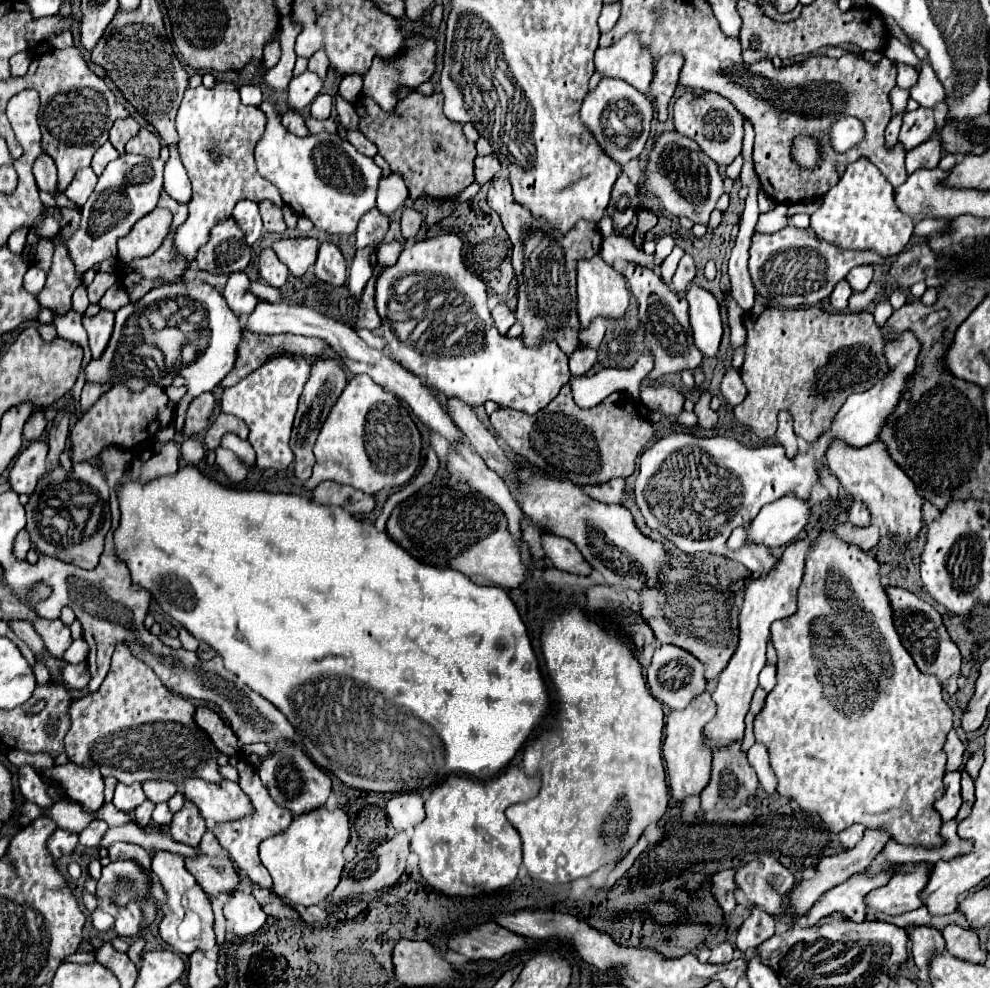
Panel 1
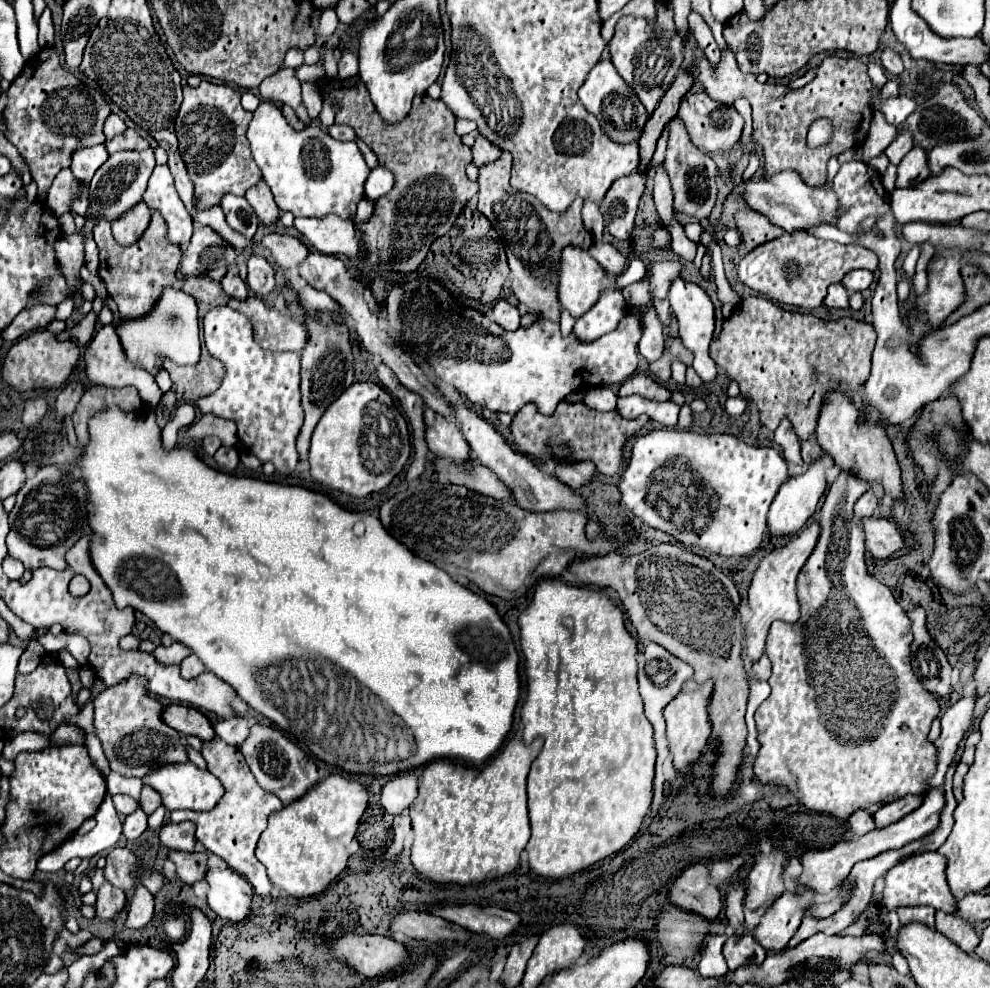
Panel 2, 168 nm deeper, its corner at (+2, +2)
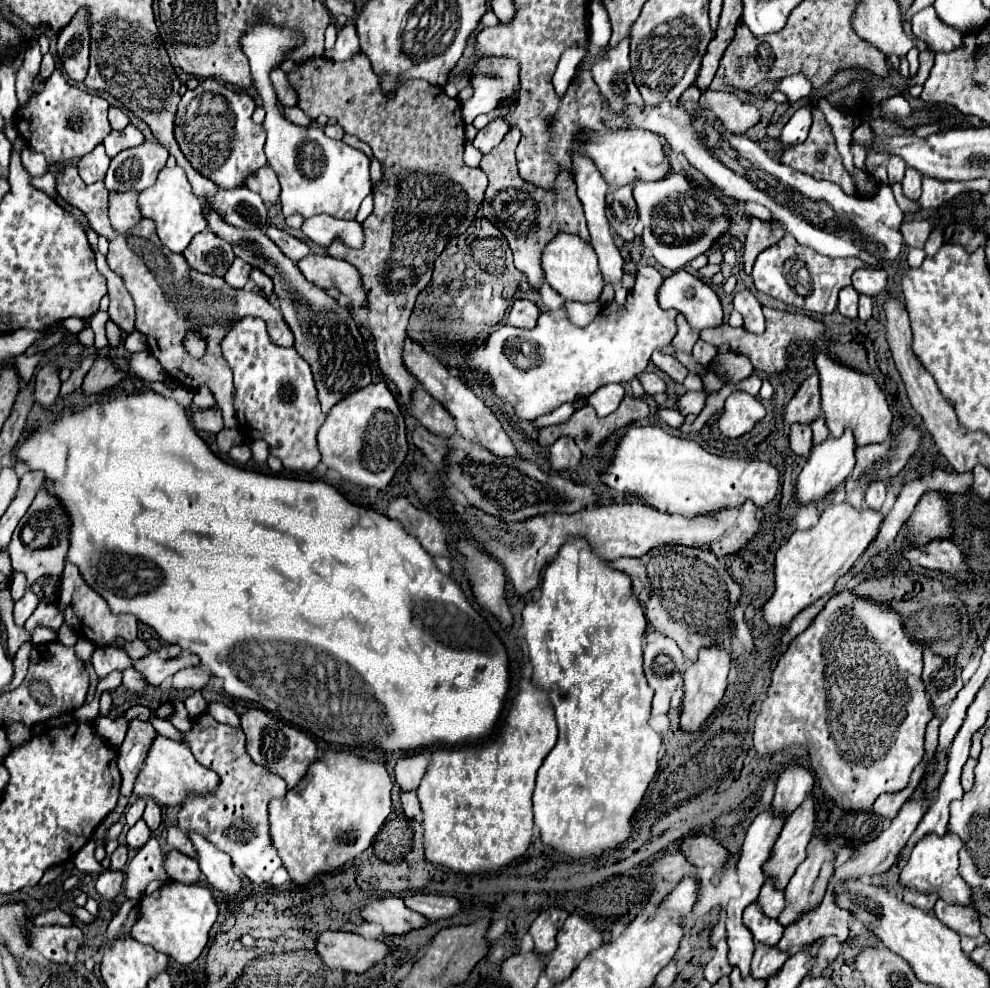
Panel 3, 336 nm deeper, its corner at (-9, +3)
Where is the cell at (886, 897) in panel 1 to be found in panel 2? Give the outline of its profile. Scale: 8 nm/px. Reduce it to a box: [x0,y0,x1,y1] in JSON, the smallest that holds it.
[884,852,956,914]

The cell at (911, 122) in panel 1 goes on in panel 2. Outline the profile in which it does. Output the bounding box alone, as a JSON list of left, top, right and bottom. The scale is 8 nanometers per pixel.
[884,132,912,166]

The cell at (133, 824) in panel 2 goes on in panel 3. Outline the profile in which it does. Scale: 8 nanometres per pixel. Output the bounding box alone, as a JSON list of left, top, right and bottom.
[127,819,151,849]

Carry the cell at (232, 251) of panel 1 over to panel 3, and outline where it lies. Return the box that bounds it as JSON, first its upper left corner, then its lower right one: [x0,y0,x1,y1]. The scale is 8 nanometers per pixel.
[183,231,235,277]

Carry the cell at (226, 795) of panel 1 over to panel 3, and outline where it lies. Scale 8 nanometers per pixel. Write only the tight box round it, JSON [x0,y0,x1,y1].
[133,737,221,807]

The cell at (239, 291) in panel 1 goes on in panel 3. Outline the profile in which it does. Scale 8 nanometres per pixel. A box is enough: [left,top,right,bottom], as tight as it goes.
[225,259,251,289]

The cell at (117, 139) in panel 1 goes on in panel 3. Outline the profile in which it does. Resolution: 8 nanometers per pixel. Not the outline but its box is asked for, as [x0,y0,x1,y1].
[109,107,129,131]

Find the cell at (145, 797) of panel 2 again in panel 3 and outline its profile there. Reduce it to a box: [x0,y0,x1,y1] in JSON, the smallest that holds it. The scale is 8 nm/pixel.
[143,799,161,831]

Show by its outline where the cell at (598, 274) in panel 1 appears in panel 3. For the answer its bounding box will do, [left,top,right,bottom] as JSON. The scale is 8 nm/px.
[543,235,605,301]

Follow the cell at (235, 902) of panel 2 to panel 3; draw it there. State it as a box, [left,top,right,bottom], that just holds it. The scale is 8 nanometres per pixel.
[189,833,243,897]

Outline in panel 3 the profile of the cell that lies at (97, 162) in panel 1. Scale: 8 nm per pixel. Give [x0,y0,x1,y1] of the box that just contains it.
[79,145,111,185]

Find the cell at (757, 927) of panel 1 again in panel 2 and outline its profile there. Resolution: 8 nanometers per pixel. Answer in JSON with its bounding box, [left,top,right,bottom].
[724,934,766,972]

